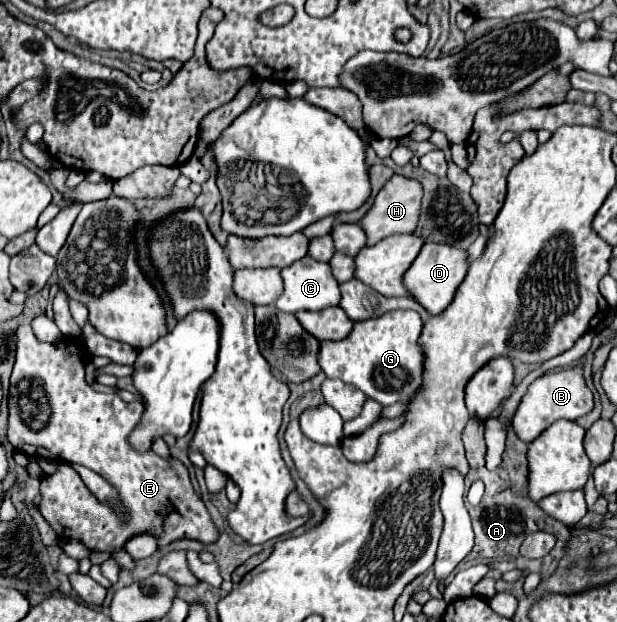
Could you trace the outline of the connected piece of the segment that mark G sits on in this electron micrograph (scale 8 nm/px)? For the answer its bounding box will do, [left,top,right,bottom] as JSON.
[319,310,423,406]

